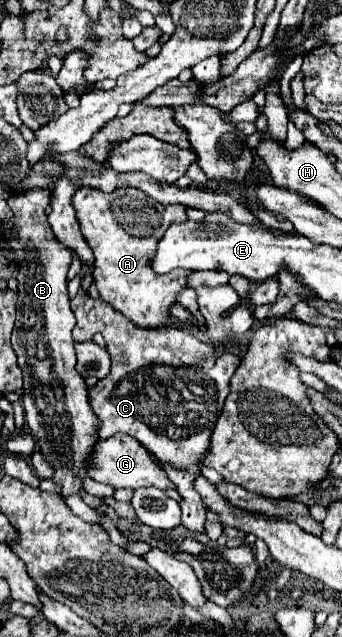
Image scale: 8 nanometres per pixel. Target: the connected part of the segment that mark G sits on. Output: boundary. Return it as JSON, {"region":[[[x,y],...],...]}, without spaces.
{"region":[[[116,433],[110,439],[100,439],[94,447],[94,455],[90,459],[90,475],[94,481],[98,483],[106,483],[114,489],[142,489],[142,487],[156,487],[156,489],[172,489],[172,481],[168,481],[168,475],[164,473],[164,469],[160,469],[160,463],[154,459],[154,455],[144,449],[144,445],[140,445],[136,439],[124,435],[124,433]]]}

